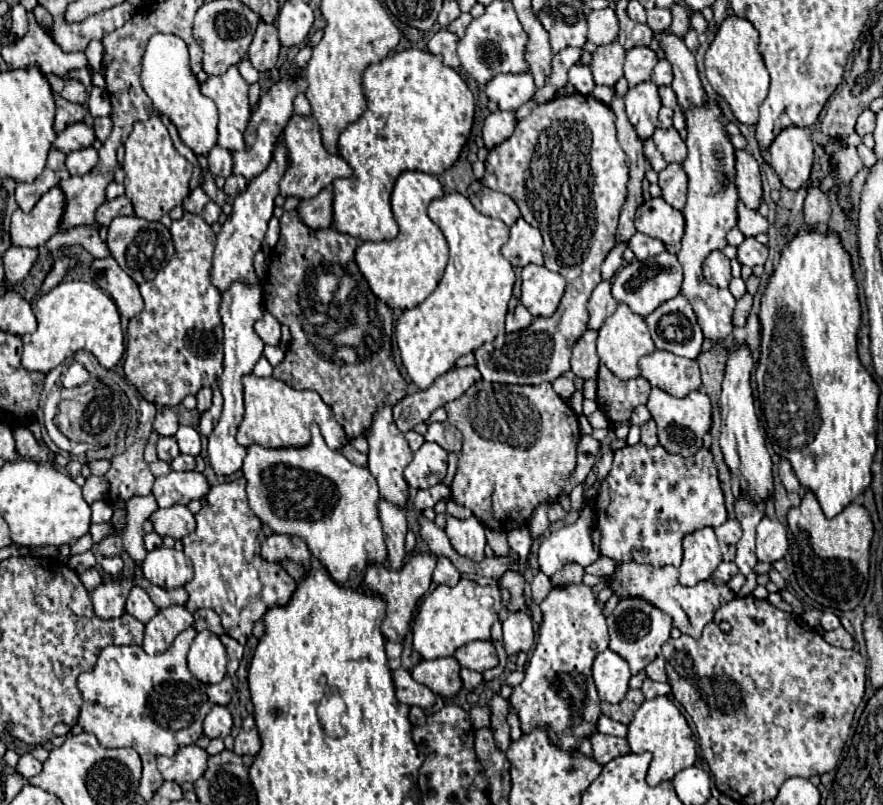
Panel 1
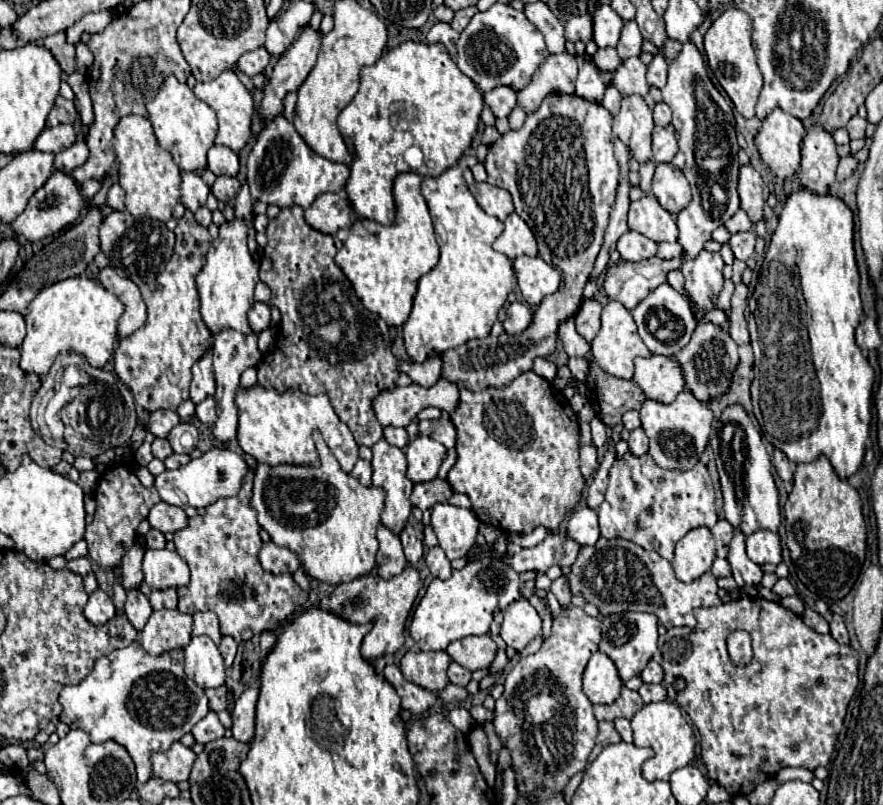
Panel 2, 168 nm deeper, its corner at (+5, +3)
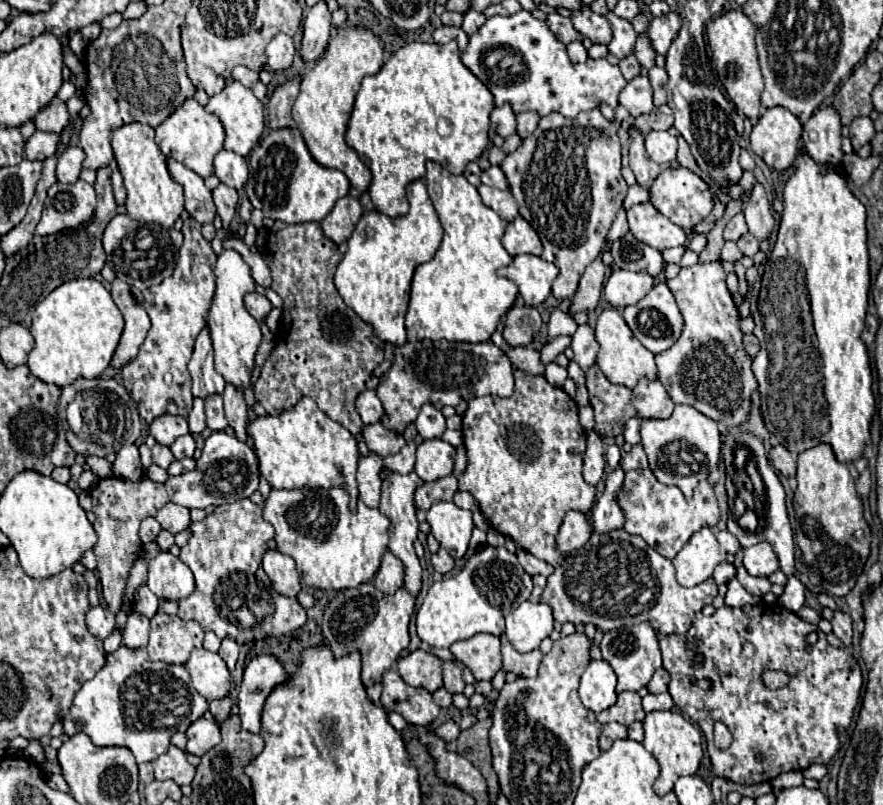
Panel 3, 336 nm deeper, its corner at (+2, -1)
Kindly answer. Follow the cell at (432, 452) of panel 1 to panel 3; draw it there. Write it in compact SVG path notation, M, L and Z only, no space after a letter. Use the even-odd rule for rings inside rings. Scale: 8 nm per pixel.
M440 438L424 440L416 452L414 472L424 482L434 482L438 478L444 478L454 468L454 454L456 450Z

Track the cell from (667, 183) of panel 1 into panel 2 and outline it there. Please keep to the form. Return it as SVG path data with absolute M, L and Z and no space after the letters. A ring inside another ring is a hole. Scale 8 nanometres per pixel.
M657 164L655 166L651 192L659 200L659 204L673 216L677 216L691 202L689 180L673 164Z

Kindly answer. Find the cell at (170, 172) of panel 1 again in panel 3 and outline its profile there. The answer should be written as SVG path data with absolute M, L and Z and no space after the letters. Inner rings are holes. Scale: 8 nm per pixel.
M140 122L120 126L118 130L114 130L112 150L118 162L120 174L124 178L124 186L128 190L128 200L126 200L128 216L132 220L156 222L166 228L174 226L176 218L184 210L184 196L182 196L184 188L172 180L166 156L154 142L154 128Z

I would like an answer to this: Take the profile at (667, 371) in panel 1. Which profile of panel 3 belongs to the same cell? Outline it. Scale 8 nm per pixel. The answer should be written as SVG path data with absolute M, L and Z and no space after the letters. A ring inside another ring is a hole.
M642 378L632 392L632 404L640 412L640 418L668 418L674 410L674 402L658 378Z

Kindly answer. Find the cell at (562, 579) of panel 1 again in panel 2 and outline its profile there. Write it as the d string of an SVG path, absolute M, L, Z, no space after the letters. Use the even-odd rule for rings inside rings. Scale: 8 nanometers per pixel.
M565 576L557 578L553 584L551 584L551 592L555 594L555 598L559 600L559 604L565 608L571 604L571 592L569 592L569 582Z

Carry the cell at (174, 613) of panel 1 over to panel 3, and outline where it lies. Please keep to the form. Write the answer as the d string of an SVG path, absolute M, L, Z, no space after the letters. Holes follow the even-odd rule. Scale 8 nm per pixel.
M158 610L152 618L150 642L146 646L150 660L162 660L168 664L186 664L190 652L202 646L204 630L198 622L184 622L178 616L168 616Z

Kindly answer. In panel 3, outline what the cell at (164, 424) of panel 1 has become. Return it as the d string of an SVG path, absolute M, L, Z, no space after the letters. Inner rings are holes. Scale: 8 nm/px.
M158 416L152 424L150 424L150 434L156 438L158 444L164 446L172 446L172 442L184 434L188 434L188 422L182 416Z

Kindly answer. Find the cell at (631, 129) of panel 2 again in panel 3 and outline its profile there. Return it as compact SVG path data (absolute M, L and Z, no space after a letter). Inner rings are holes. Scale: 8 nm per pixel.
M630 126L630 168L642 188L650 188L656 176L662 172L660 166L648 156L646 146L644 146L644 134L636 128Z

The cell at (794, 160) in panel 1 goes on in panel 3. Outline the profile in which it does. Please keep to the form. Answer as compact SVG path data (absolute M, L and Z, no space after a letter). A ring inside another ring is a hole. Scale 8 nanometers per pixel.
M774 106L768 108L752 128L750 146L770 168L782 172L788 170L802 152L800 134L800 120L786 108Z

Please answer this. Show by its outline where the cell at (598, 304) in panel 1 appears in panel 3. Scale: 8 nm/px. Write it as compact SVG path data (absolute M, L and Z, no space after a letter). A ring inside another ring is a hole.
M590 324L578 326L576 334L572 336L570 348L574 350L574 360L578 362L578 366L582 370L588 370L596 362L596 354L598 354L598 342L594 336L594 328Z

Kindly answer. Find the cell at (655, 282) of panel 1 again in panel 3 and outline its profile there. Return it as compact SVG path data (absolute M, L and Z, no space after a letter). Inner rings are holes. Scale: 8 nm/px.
M614 270L604 284L604 298L614 308L626 308L640 302L654 286L654 278L644 272Z

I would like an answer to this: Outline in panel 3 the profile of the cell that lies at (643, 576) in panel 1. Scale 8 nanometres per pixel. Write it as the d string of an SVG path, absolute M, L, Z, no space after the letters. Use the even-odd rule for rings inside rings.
M622 530L608 534L592 534L592 538L574 556L562 560L556 572L548 576L542 592L542 602L554 610L558 622L592 622L604 632L622 624L640 624L648 620L662 636L686 634L694 622L694 614L718 594L718 584L708 578L694 588L684 588L676 582L674 566L660 556L640 536L630 536Z

